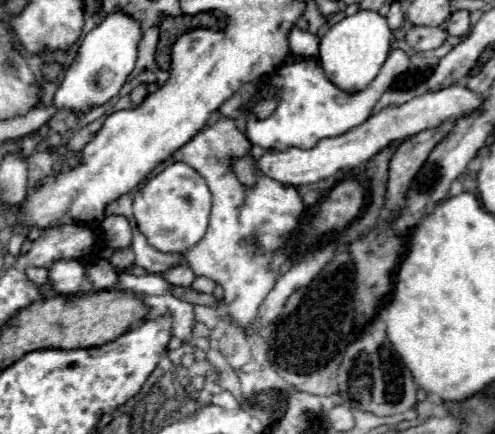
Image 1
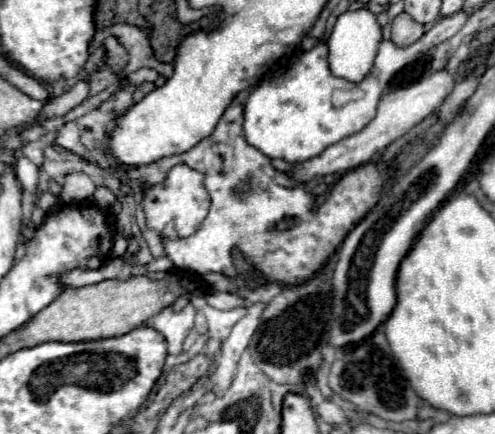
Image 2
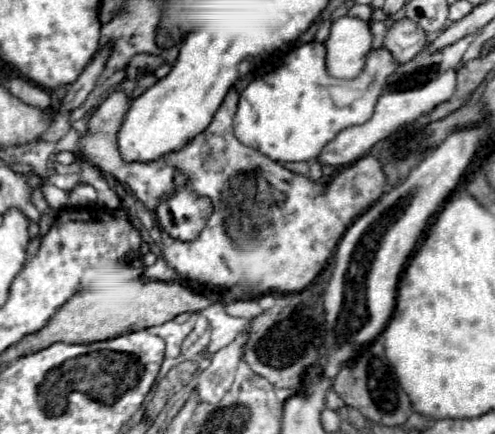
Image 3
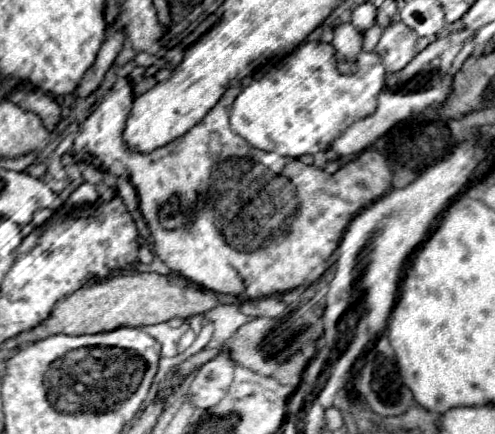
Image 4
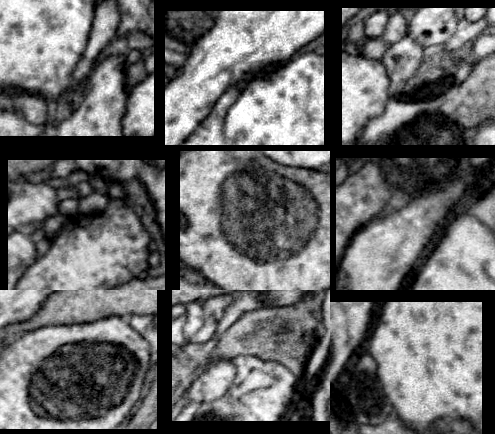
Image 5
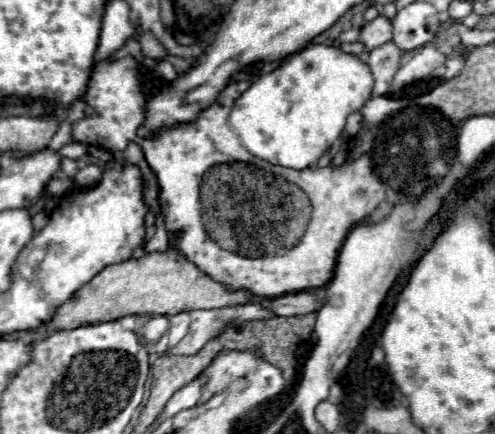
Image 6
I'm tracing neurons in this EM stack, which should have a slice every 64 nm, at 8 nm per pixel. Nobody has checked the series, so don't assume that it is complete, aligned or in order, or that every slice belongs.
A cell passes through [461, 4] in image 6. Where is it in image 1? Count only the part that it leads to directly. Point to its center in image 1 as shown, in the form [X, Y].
[459, 24]

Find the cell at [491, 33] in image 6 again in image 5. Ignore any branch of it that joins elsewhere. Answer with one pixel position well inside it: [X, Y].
[485, 45]

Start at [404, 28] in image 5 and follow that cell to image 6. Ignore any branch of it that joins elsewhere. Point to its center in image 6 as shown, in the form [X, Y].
[380, 31]

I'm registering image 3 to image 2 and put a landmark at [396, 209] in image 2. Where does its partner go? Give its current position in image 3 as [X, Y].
[397, 207]

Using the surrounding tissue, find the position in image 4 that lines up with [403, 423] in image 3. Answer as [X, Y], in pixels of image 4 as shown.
[408, 415]

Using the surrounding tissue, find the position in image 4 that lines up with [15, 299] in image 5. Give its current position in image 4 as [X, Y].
[25, 309]

